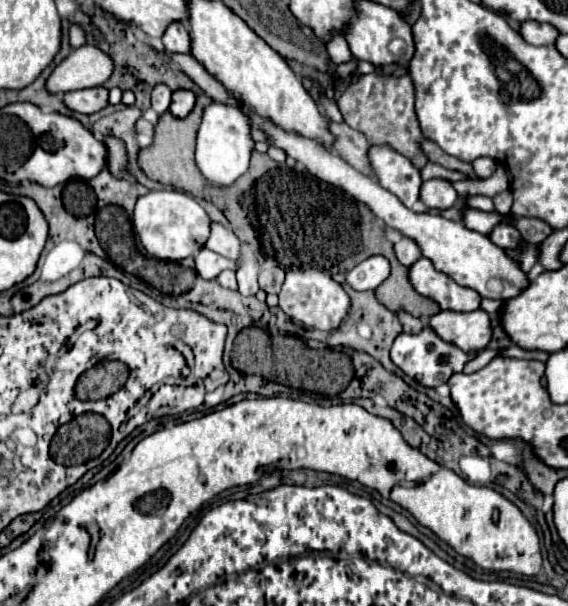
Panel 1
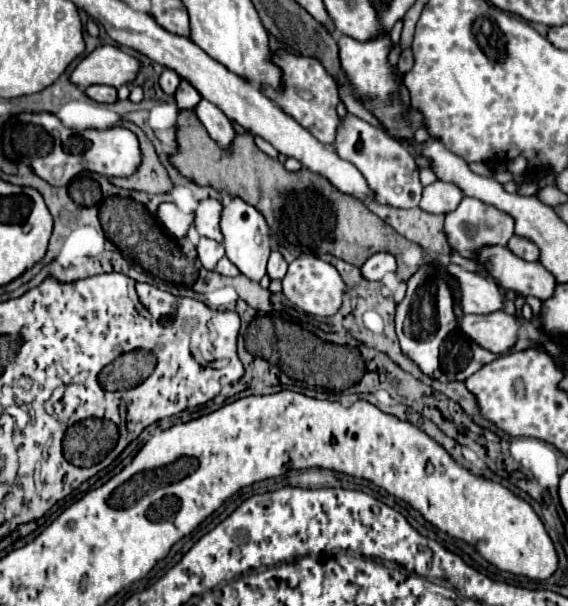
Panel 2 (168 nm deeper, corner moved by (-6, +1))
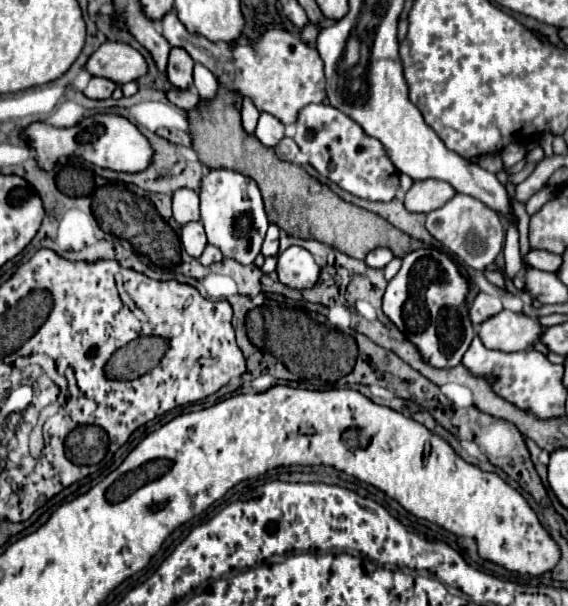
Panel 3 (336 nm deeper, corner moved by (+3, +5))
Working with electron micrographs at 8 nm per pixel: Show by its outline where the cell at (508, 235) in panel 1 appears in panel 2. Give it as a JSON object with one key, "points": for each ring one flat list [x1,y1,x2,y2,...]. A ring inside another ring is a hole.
{"points":[[514,236,510,242,508,242,508,248,522,260,528,260,528,262,538,262,540,260,540,250,534,242,526,240,526,238,520,238,520,236]]}

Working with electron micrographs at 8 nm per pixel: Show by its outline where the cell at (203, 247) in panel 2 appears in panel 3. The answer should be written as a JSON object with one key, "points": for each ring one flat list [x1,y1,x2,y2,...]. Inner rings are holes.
{"points":[[189,222,187,226,181,228,181,244,185,252,193,258,201,258,205,246,207,246,207,236,203,230,201,222]]}

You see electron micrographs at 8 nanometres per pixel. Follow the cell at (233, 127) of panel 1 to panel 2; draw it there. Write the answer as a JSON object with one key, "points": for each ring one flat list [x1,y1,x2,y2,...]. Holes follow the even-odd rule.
{"points":[[204,98,196,104,194,112,196,112,196,116,200,118,200,122,206,126,208,134,210,134,222,148,228,148,230,142,232,142,232,138,236,136,236,130,232,128,232,124,230,124,230,120,224,116,224,112,222,112,216,104,212,104,212,102,204,100]]}

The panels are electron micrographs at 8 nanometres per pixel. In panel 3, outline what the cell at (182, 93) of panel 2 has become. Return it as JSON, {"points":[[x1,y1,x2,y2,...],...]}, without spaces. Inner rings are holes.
{"points":[[171,48,169,64,167,64,167,78,179,90,187,90,193,84,193,60,185,50]]}

